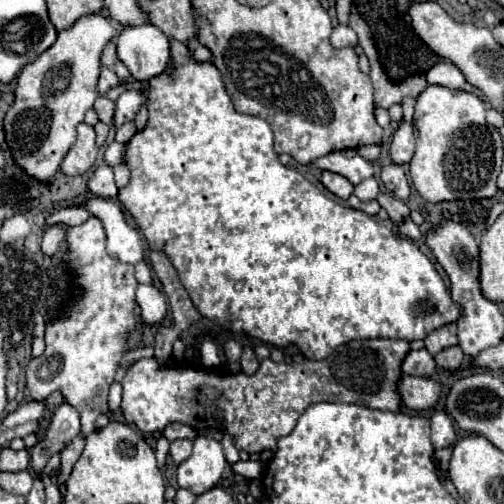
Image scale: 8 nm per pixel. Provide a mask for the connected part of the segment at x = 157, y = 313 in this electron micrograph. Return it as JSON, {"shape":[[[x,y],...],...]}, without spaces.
{"shape":[[[151,284],[147,286],[139,286],[137,288],[137,298],[139,298],[139,306],[141,306],[141,316],[143,322],[147,324],[157,324],[165,318],[165,296]]]}

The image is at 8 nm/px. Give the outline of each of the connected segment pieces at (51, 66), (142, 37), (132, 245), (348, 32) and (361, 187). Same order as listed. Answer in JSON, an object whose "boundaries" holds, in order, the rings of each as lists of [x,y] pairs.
{"boundaries":[[[[101,14],[81,16],[71,28],[59,34],[53,48],[47,48],[35,62],[27,64],[15,88],[15,102],[5,116],[7,146],[29,176],[51,182],[67,150],[75,142],[75,126],[97,98],[101,52],[117,36],[115,26]]],[[[153,24],[125,28],[117,38],[117,56],[135,80],[149,80],[169,64],[169,38]]],[[[91,198],[83,204],[93,216],[97,216],[107,232],[107,252],[125,264],[137,264],[143,260],[143,240],[125,222],[125,216],[117,202],[107,198]]],[[[337,26],[337,28],[333,28],[331,44],[335,48],[345,48],[345,46],[355,48],[357,46],[357,34],[349,26]]],[[[367,178],[363,180],[361,184],[355,186],[355,196],[361,200],[361,202],[367,202],[367,200],[375,200],[375,178]]]]}

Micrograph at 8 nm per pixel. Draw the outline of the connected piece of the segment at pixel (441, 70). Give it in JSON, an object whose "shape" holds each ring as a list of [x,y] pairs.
{"shape":[[[439,62],[439,64],[435,64],[435,66],[427,72],[427,82],[429,82],[429,84],[447,86],[447,88],[463,88],[463,90],[473,92],[473,94],[477,94],[479,98],[483,98],[483,94],[481,94],[477,88],[473,88],[473,86],[465,80],[465,76],[461,74],[461,70],[459,70],[455,64],[451,64],[451,62]]]}

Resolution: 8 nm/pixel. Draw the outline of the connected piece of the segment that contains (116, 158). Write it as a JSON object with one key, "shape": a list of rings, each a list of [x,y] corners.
{"shape":[[[119,142],[109,144],[107,150],[105,150],[105,162],[107,162],[109,166],[117,166],[117,164],[121,164],[121,162],[123,162],[123,150],[125,150],[125,146],[119,144]]]}

